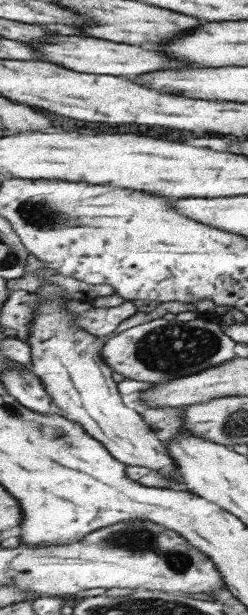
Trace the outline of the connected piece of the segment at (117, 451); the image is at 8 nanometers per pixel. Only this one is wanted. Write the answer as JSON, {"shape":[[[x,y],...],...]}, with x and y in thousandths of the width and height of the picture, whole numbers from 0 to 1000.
{"shape":[[[181,460],[149,476],[173,489],[157,489],[157,499],[141,502],[113,558],[129,566],[129,603],[169,616],[210,647],[198,673],[270,675],[512,758],[609,761],[722,780],[718,753],[690,745],[669,722],[637,715],[552,667],[504,660],[472,618],[456,615],[464,603],[411,577],[427,554],[319,528],[310,512],[262,498],[278,494],[278,485],[254,467]]]}

